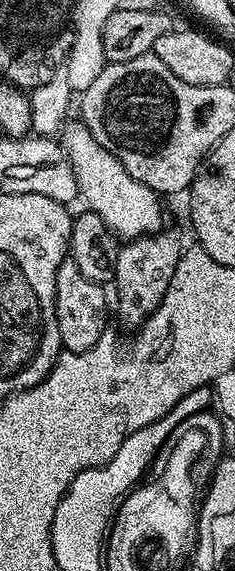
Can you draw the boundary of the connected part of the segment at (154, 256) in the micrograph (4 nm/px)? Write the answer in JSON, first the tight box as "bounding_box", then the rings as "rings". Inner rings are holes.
{"bounding_box":[114,233,182,327],"rings":[[[146,233],[143,237],[133,237],[120,245],[116,260],[116,297],[114,293],[114,313],[120,316],[124,325],[139,327],[156,310],[170,285],[170,279],[178,267],[182,244],[172,233]]]}

